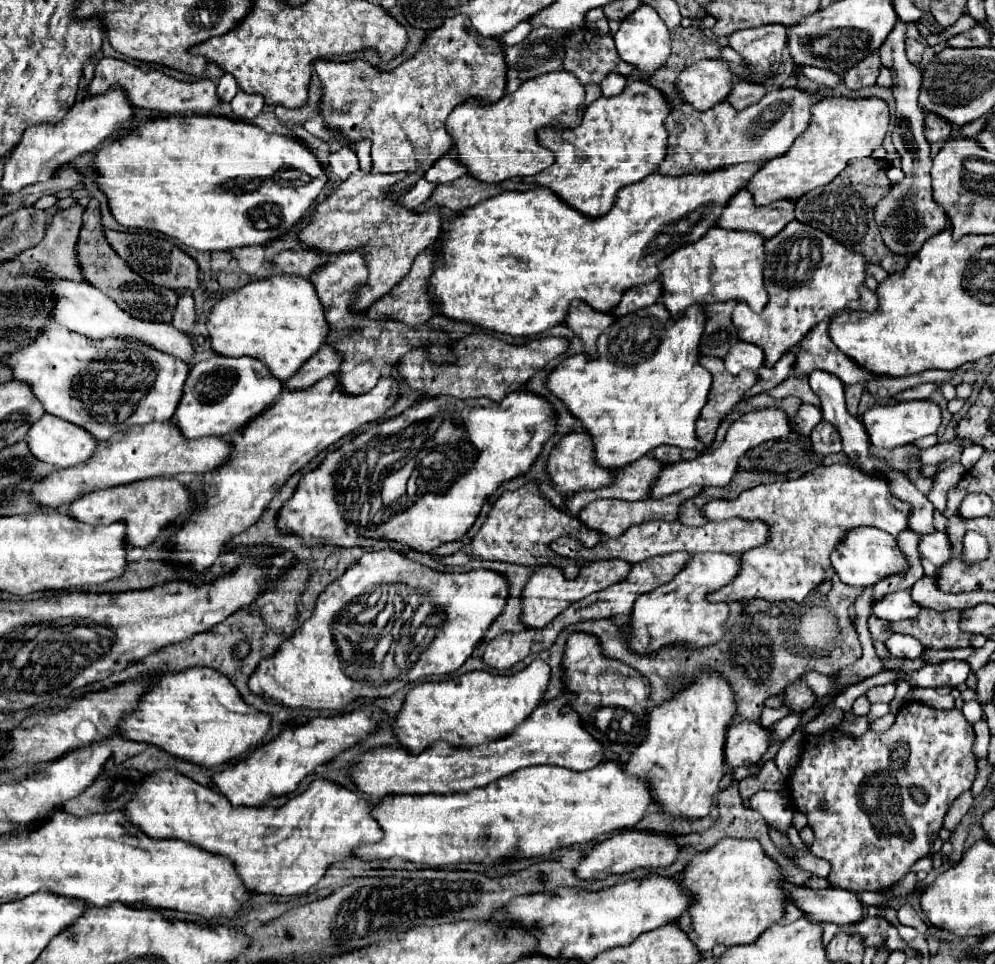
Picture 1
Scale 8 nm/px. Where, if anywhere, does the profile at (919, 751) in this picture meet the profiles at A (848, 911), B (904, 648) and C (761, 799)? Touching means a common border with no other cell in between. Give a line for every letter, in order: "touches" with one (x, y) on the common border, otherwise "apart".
A: touches (845, 888)
B: apart
C: touches (791, 803)

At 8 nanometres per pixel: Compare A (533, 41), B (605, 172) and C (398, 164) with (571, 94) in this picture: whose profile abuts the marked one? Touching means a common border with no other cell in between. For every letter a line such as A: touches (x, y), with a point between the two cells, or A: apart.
A: touches (532, 78)
B: touches (548, 148)
C: touches (459, 104)

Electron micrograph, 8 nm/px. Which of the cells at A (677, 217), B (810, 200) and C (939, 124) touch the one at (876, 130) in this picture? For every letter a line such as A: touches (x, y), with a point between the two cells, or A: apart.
A: touches (755, 172)
B: touches (834, 179)
C: apart

